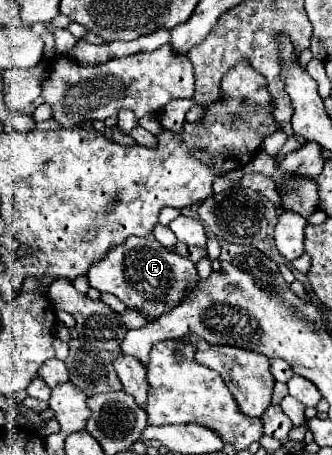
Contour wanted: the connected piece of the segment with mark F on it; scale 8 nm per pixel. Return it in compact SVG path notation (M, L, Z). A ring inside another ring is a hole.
M154 236L126 238L126 242L112 246L102 260L94 262L88 270L88 282L100 292L116 294L126 308L134 308L148 322L158 320L162 314L176 308L184 296L188 296L200 282L196 264L188 258L168 250Z

